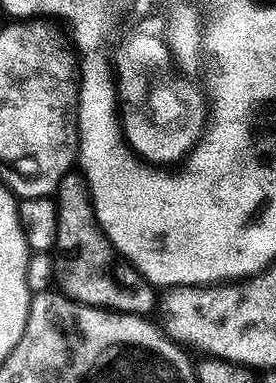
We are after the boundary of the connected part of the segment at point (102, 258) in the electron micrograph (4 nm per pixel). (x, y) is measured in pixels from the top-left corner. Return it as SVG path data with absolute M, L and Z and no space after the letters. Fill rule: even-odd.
M79 173L66 175L53 198L57 209L57 241L53 252L55 278L62 294L90 307L150 316L150 311L157 307L156 288L152 280L146 279L131 260L123 258L112 245L110 234L95 213L87 180Z

